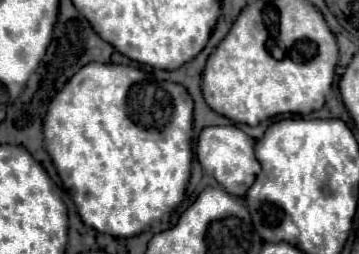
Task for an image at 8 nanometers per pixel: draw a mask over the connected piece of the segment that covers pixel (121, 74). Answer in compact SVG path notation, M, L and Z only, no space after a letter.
M90 63L52 99L44 119L44 143L82 221L112 237L136 237L182 201L190 179L192 129L193 101L182 85L170 81L158 85L138 67Z

